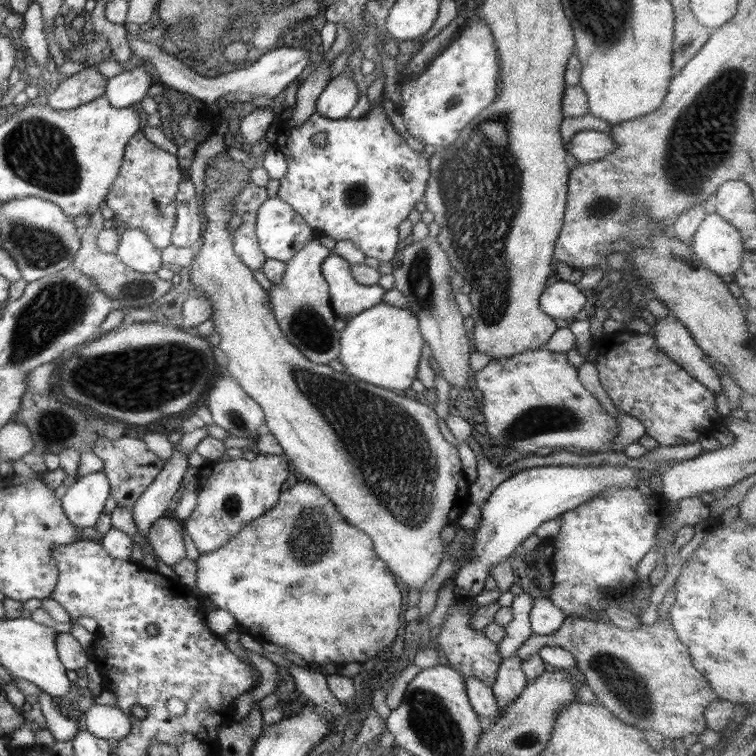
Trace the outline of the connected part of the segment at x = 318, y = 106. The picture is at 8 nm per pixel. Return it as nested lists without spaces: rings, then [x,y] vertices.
[[[345,67],[321,91],[315,102],[315,111],[320,116],[331,120],[348,117],[348,112],[355,106],[361,92],[351,76],[345,73]]]

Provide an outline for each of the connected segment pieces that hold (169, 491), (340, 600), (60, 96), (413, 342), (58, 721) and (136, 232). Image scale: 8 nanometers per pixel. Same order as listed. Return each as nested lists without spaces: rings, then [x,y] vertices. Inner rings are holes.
[[[173,448],[171,458],[164,462],[157,477],[140,498],[135,500],[131,513],[140,536],[146,537],[150,526],[155,523],[155,520],[163,517],[167,506],[170,506],[171,498],[180,487],[182,477],[188,470],[187,457]]]
[[[297,481],[294,486],[281,492],[280,500],[263,516],[255,518],[249,525],[242,527],[238,534],[228,540],[227,544],[207,554],[198,554],[194,562],[195,586],[201,591],[201,599],[209,600],[216,609],[229,612],[237,621],[241,631],[253,637],[259,643],[269,642],[281,650],[287,650],[299,656],[305,662],[315,664],[335,664],[339,667],[347,662],[362,664],[365,660],[376,658],[383,652],[383,648],[390,646],[399,628],[399,610],[401,610],[401,592],[395,584],[395,578],[387,572],[385,564],[373,554],[371,540],[361,530],[349,526],[343,517],[337,513],[334,505],[321,493],[321,490],[311,482]]]
[[[85,68],[61,81],[46,104],[53,110],[71,110],[103,95],[106,84],[96,68]]]
[[[383,302],[371,306],[367,310],[356,314],[345,322],[345,327],[340,333],[339,356],[337,360],[343,365],[345,373],[367,384],[373,384],[398,393],[408,393],[409,386],[416,379],[417,362],[421,356],[421,348],[426,344],[419,332],[418,320],[415,313],[407,308],[398,308]]]
[[[43,691],[39,692],[37,702],[43,718],[45,718],[46,729],[51,733],[54,741],[70,742],[77,735],[77,722],[67,718],[55,709],[55,704],[51,701],[51,695]]]
[[[123,226],[115,256],[126,268],[141,274],[155,273],[162,267],[160,249],[156,249],[147,235],[139,229]]]

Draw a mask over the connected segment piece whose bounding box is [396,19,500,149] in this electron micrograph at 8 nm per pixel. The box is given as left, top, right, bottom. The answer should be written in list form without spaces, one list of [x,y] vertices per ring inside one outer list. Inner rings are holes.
[[[479,19],[468,21],[423,73],[401,80],[396,107],[409,137],[436,149],[455,142],[461,130],[495,100],[500,69],[495,48],[489,28]]]

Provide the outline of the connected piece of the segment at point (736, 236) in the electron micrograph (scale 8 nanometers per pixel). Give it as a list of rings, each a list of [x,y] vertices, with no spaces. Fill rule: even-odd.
[[[707,213],[691,237],[690,248],[713,274],[731,278],[742,265],[743,240],[739,231],[717,213]]]

